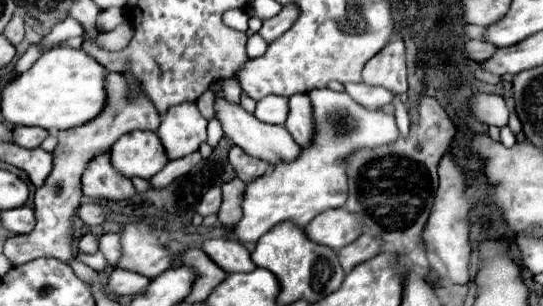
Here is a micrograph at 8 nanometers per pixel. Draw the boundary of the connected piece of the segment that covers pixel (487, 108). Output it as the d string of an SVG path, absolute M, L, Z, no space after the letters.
M479 93L471 101L471 111L487 125L495 127L505 127L509 121L509 109L505 105L505 99L499 95L489 95L489 93Z

